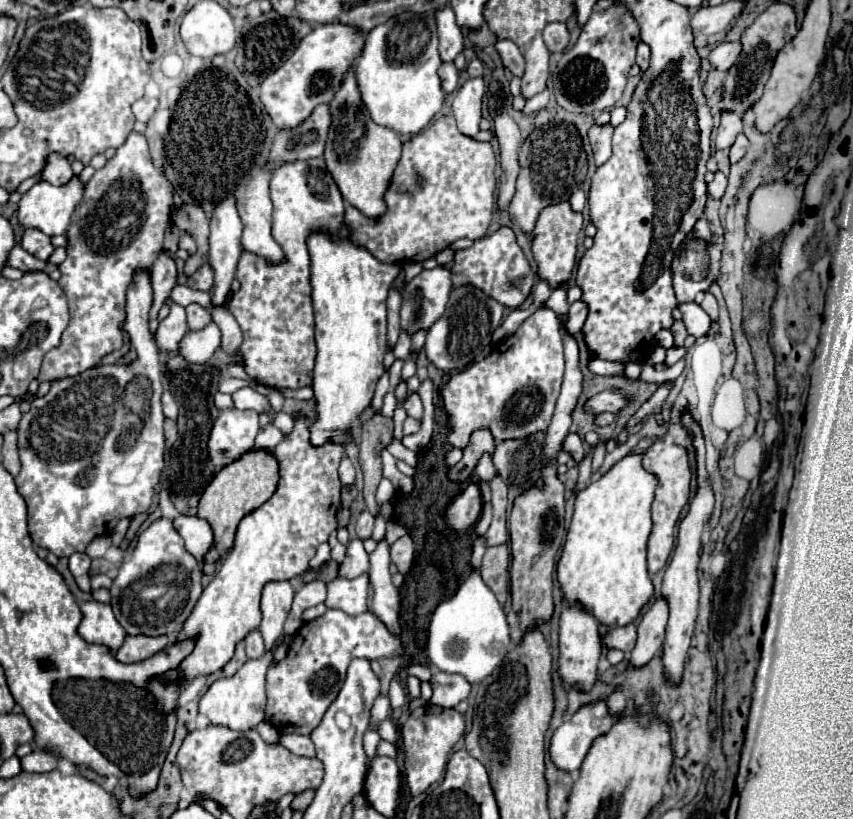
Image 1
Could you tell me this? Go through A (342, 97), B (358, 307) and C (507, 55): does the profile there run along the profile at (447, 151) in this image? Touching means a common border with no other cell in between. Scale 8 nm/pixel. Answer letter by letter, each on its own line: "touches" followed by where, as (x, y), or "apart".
A: touches (383, 193)
B: touches (367, 249)
C: apart

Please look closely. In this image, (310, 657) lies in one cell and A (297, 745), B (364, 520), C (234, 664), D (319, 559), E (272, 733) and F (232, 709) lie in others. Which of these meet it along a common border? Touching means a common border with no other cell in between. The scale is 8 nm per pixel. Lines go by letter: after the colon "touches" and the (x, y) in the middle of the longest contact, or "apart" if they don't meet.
A: touches (294, 733)
B: apart
C: apart
D: apart
E: touches (273, 725)
F: touches (266, 691)

